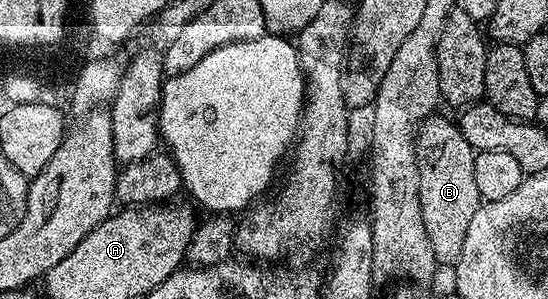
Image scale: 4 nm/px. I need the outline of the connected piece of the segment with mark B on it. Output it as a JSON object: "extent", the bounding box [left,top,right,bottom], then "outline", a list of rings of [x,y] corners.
{"extent":[414,116,483,263],"outline":[[[431,116],[418,125],[414,136],[414,155],[420,178],[420,212],[424,216],[424,232],[432,244],[435,263],[458,261],[468,224],[476,216],[483,200],[476,192],[476,151],[464,140],[462,131],[453,121]]]}

